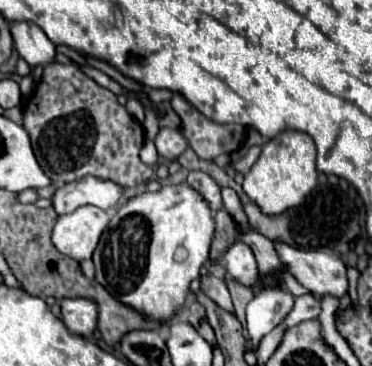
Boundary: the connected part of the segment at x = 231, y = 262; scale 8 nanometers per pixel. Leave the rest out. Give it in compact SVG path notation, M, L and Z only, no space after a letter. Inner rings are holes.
M237 241L223 257L225 261L225 269L227 273L237 279L239 283L243 283L245 287L255 287L259 271L257 271L257 263L255 263L255 255L251 251L251 247L247 247L243 241Z

